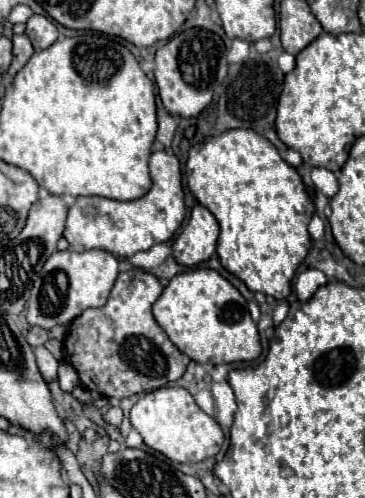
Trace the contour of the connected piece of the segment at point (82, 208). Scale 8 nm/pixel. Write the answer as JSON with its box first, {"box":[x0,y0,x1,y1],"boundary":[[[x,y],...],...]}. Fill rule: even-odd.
{"box":[64,152,186,258],"boundary":[[[154,152],[149,159],[152,188],[146,196],[130,202],[110,200],[102,196],[80,196],[68,210],[64,238],[74,252],[86,252],[102,248],[120,258],[130,258],[140,250],[148,250],[154,244],[168,242],[182,226],[186,216],[184,189],[180,176],[180,162],[174,154]]]}

